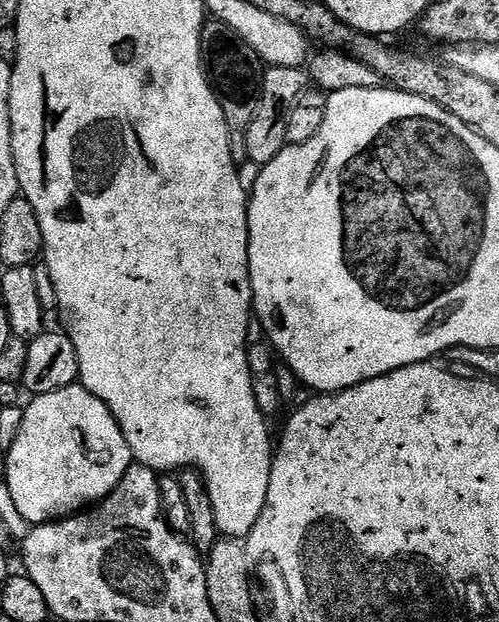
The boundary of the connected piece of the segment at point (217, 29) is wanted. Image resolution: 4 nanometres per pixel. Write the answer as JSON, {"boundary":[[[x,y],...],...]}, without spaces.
{"boundary":[[[206,20],[201,29],[201,56],[205,67],[205,76],[209,78],[213,91],[223,107],[223,119],[229,128],[229,142],[234,161],[241,163],[246,160],[245,132],[257,110],[257,100],[261,97],[261,75],[263,62],[259,55],[227,23]]]}

